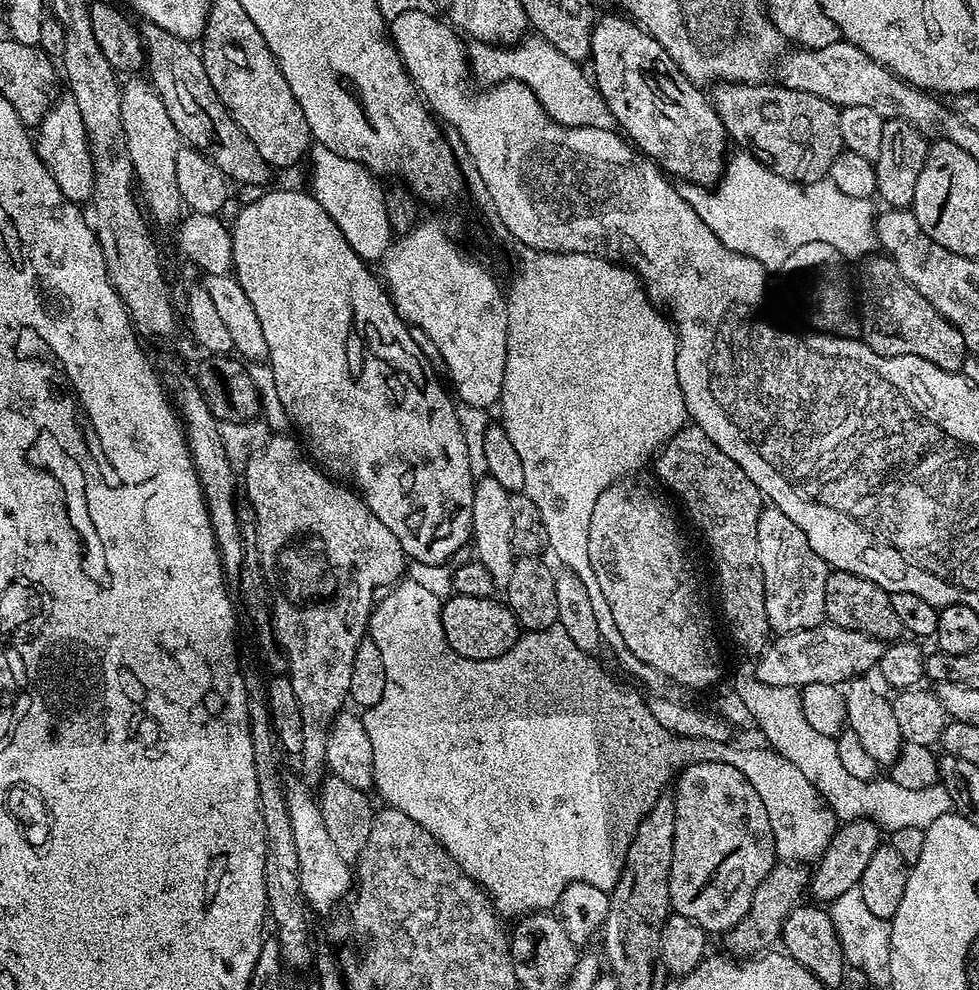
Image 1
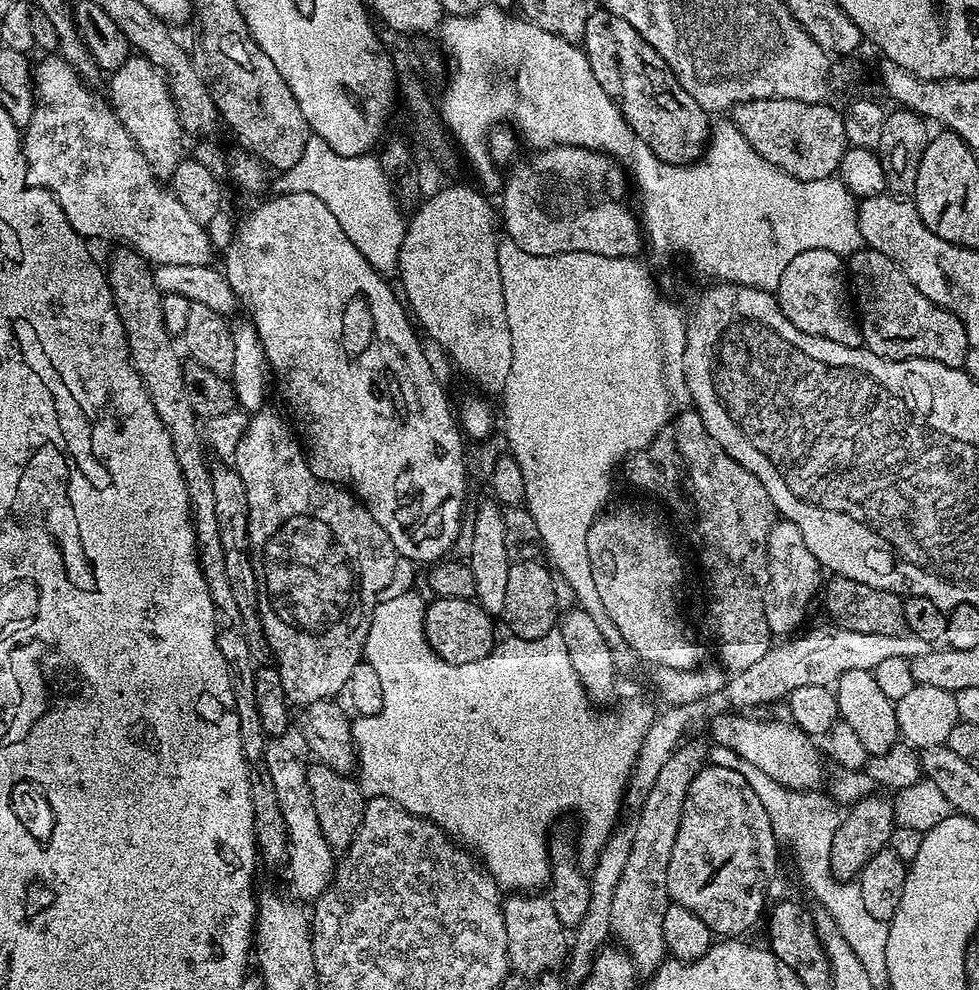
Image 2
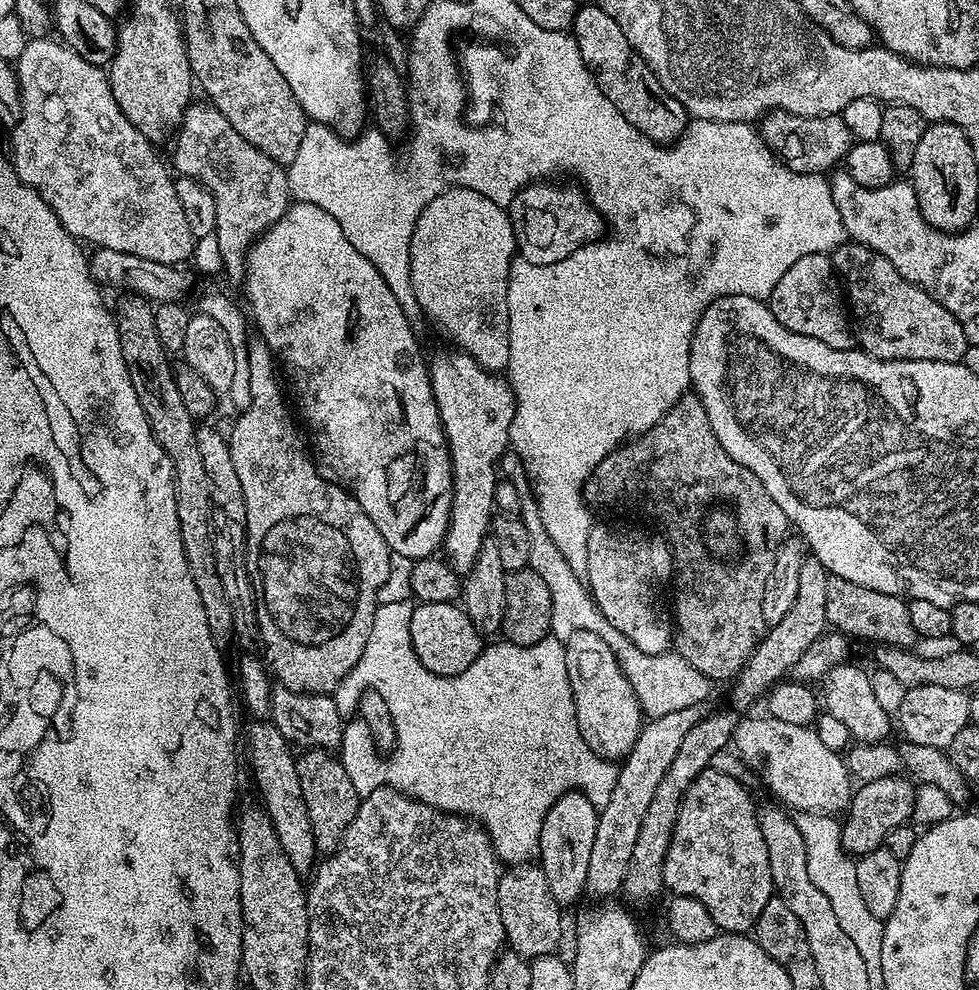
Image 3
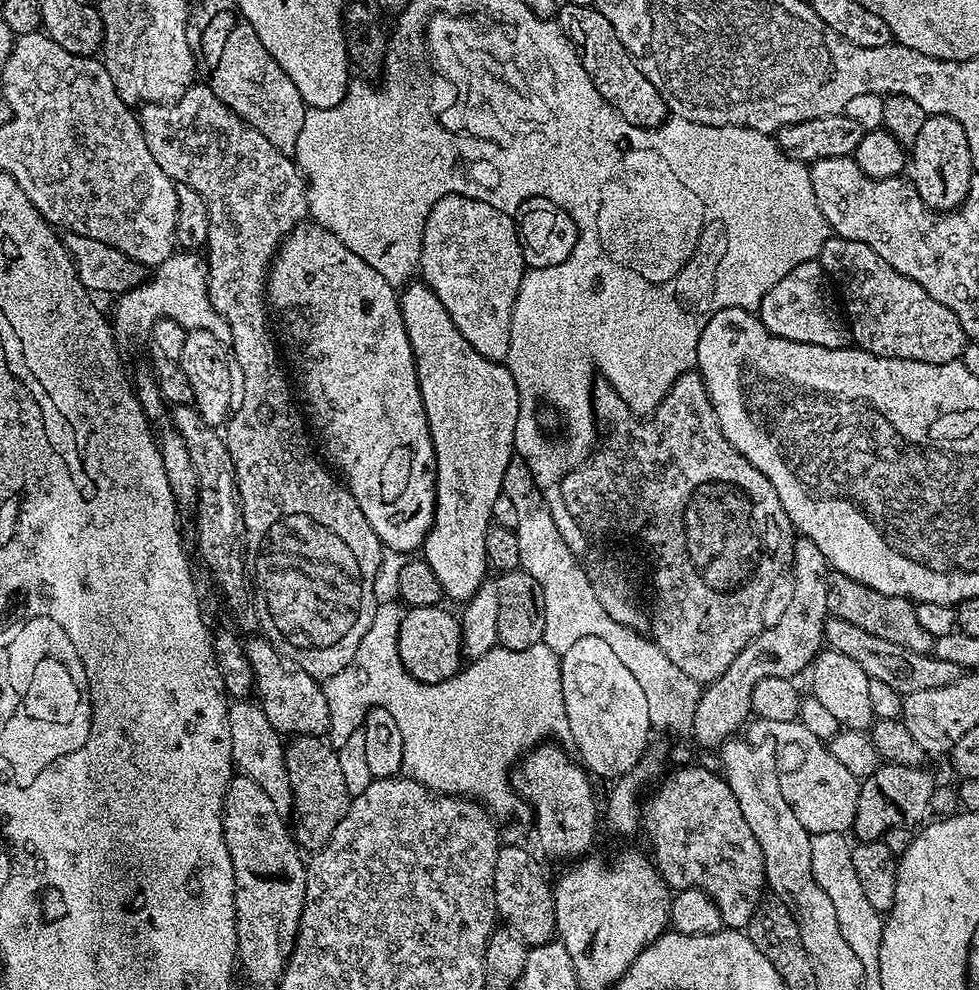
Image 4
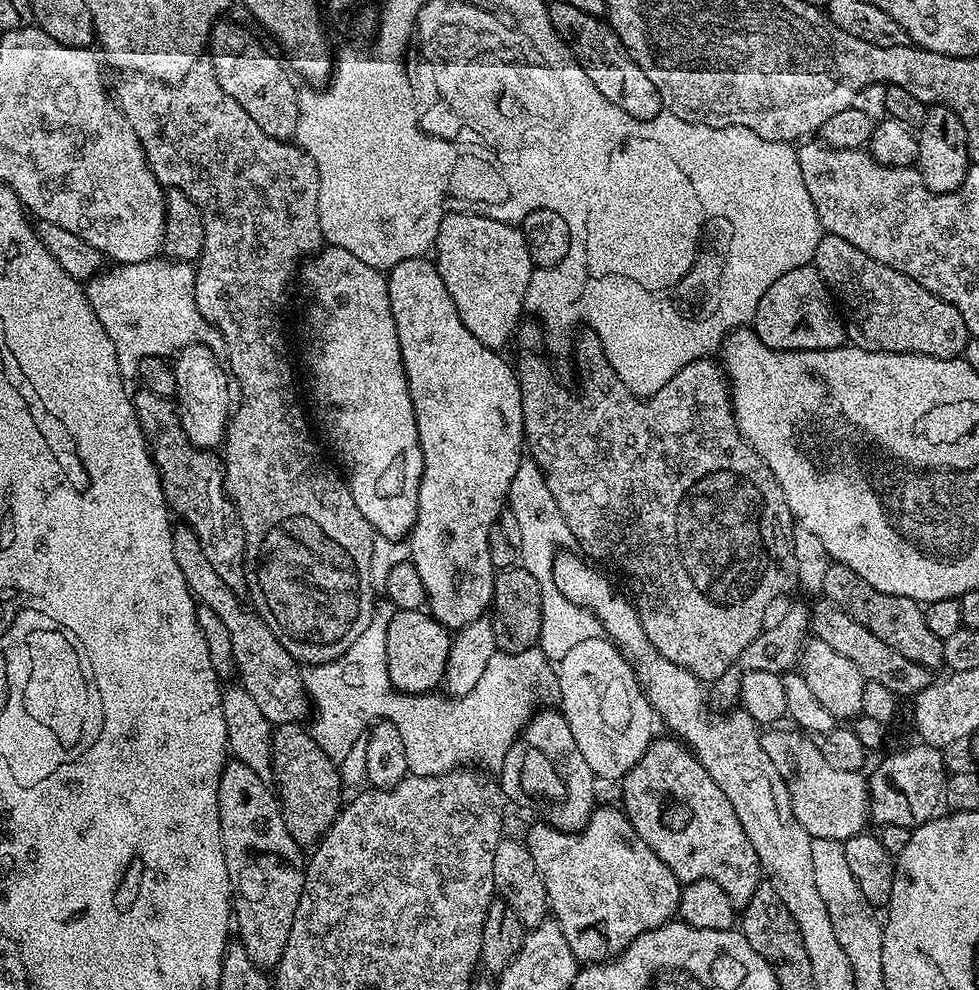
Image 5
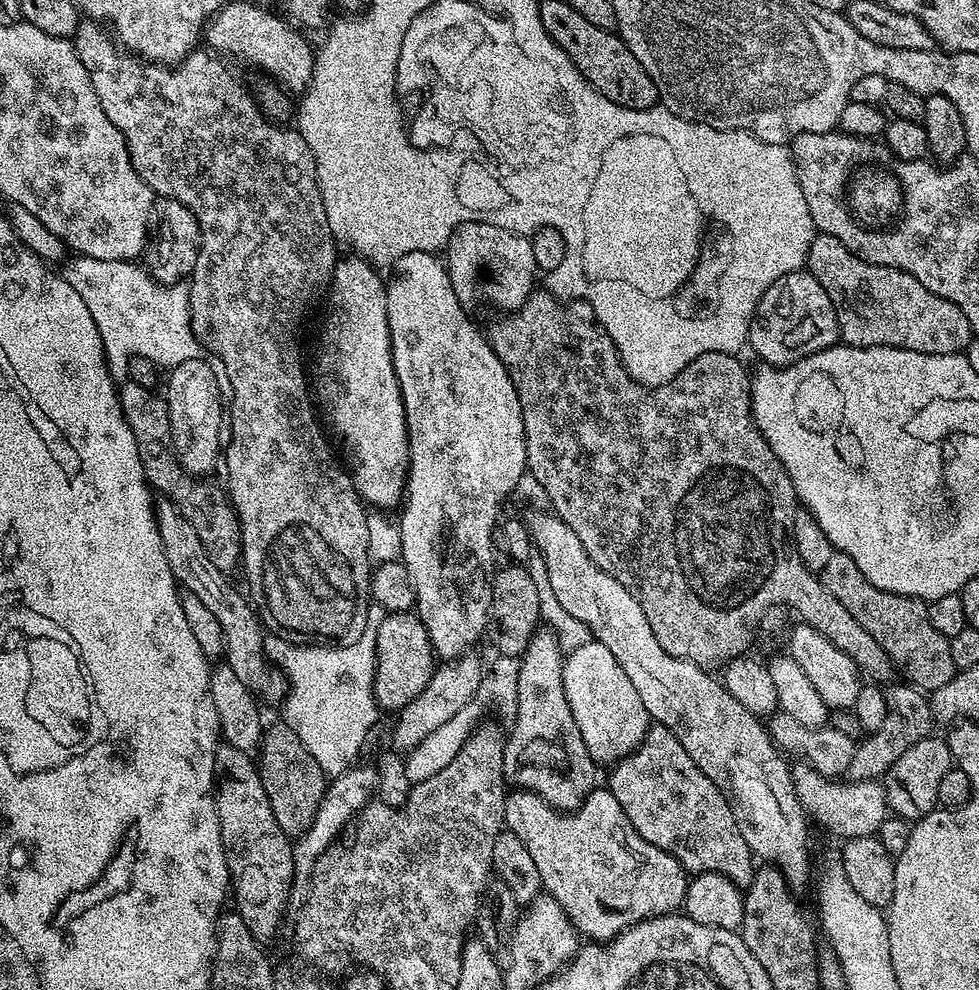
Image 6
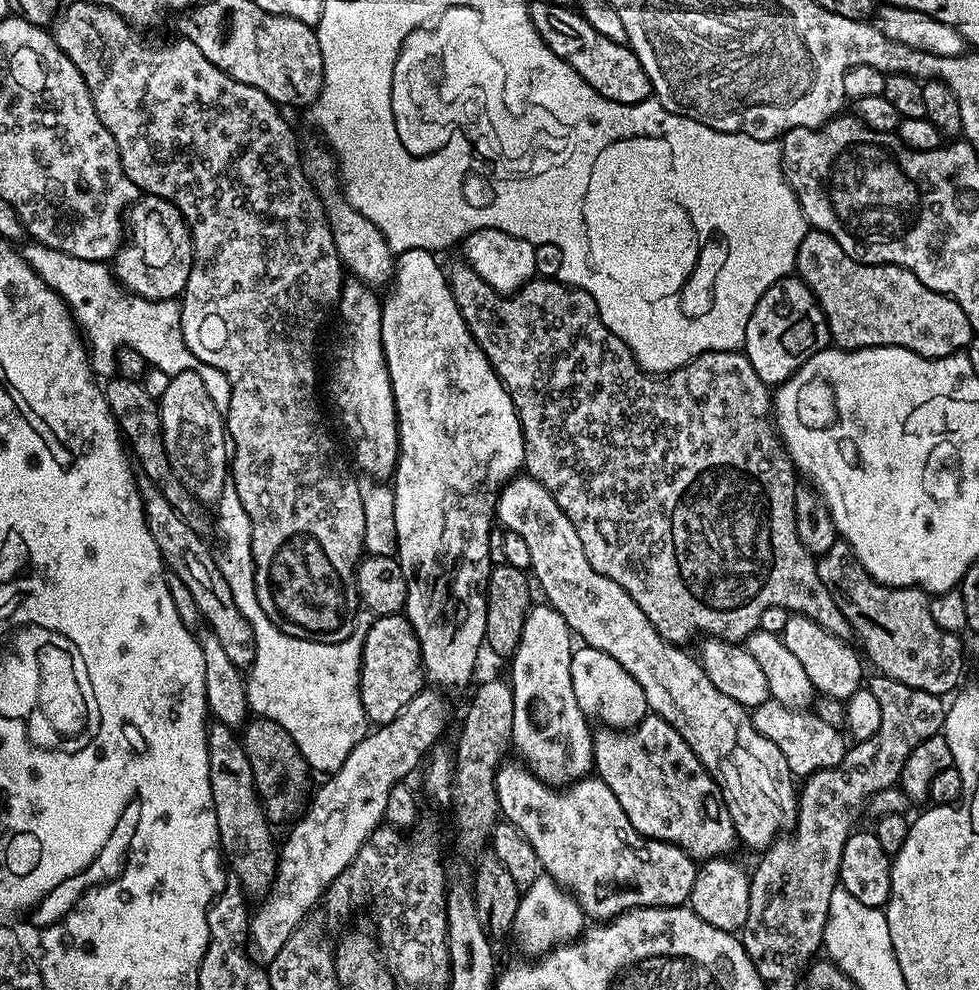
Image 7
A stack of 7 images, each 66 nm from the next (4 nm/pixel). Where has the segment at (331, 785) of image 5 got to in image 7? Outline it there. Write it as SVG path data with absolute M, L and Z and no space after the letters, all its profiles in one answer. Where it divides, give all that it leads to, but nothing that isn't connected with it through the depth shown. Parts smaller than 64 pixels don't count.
M256 716L243 727L241 743L246 750L246 758L250 758L250 770L254 770L256 792L260 795L260 803L264 805L264 815L272 822L295 821L302 812L302 804L296 801L296 796L301 802L307 801L310 796L310 767L299 752L294 738L272 719Z

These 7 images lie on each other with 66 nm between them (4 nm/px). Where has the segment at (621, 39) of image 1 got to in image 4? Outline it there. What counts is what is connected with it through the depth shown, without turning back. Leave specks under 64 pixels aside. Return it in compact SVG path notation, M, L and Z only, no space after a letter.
M571 2L561 3L558 12L559 23L579 52L582 66L586 74L590 74L598 94L602 94L602 98L606 98L606 102L610 102L610 106L614 106L614 110L618 110L618 114L626 118L626 122L639 128L657 128L669 119L668 103L664 101L654 82L650 82L650 78L642 74L626 46L622 46L606 14L602 14L595 6L574 6Z

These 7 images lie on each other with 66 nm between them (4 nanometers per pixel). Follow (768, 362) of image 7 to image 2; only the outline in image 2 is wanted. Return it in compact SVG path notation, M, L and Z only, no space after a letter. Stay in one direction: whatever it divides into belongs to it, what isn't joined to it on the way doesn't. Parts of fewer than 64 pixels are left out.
M802 250L790 266L782 270L782 278L775 290L776 304L802 330L802 334L814 334L842 346L859 348L864 339L860 333L854 300L850 295L850 284L846 279L845 261L830 250Z

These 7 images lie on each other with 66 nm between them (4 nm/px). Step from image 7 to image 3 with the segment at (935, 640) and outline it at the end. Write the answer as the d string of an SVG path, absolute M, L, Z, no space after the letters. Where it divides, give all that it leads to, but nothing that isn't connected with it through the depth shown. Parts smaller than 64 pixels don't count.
M829 575L826 586L826 618L835 631L853 641L873 640L876 646L912 648L918 639L910 622L908 600L903 595L882 594L858 582L846 582L846 578L833 575Z

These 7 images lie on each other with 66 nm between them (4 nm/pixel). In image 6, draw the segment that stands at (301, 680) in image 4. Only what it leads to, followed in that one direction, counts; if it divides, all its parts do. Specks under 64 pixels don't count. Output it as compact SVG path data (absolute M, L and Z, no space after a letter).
M165 498L157 499L154 507L158 534L162 534L162 550L166 550L166 562L170 562L170 570L174 574L177 585L183 591L195 594L212 611L214 618L222 626L223 659L230 666L230 670L238 674L238 679L254 693L257 701L265 705L266 703L279 705L288 695L288 681L269 661L268 653L264 650L266 632L249 597L243 591L236 592L235 586L228 581L229 577L210 562L197 531L190 526L190 522L182 516L171 501Z

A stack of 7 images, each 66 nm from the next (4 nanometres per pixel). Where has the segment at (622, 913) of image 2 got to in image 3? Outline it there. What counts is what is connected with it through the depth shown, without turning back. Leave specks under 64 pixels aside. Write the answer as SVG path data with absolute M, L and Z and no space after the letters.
M724 708L721 712L712 710L690 729L686 738L682 738L682 746L678 746L678 754L674 754L670 770L666 770L662 782L658 782L658 790L654 790L654 799L646 809L646 818L642 818L642 827L634 842L634 854L630 854L630 866L626 870L622 892L634 903L648 904L665 891L664 859L666 850L670 850L670 838L678 822L680 803L684 801L686 790L690 790L698 774L708 771L714 754L725 751L732 744L732 735L740 719L741 713L736 713L732 708Z

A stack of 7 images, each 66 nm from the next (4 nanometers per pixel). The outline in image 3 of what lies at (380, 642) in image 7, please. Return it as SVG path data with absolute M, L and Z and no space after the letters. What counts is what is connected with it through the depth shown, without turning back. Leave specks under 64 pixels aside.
M430 602L429 604L417 603L412 610L410 618L410 642L414 646L414 654L417 655L418 662L422 663L434 674L444 676L456 676L462 674L471 663L480 658L482 649L482 633L476 629L474 622L464 613L463 607L459 603L453 602Z

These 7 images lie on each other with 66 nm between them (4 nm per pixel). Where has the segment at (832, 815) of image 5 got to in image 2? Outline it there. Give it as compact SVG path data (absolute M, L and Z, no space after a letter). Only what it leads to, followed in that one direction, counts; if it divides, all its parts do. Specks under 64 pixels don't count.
M731 711L711 717L712 744L734 750L739 757L758 766L764 773L770 775L770 778L774 778L787 788L809 791L820 786L824 764L815 746L817 743L811 737L801 732L792 722L782 724L776 720L755 720L752 714L736 715L735 711Z

